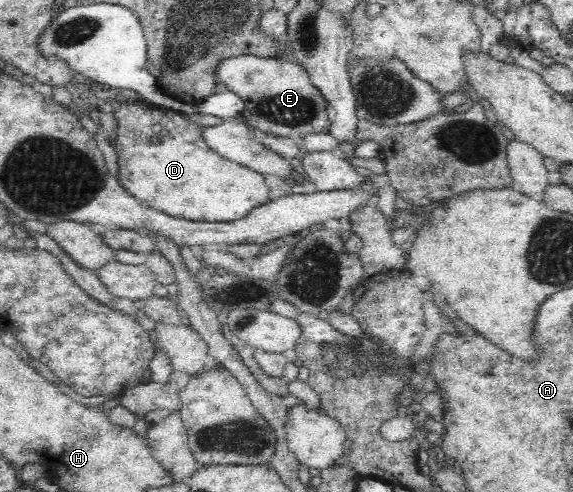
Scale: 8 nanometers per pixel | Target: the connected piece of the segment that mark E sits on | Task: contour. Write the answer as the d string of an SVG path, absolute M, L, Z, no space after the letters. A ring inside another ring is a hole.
M247 54L222 61L217 74L218 80L228 90L245 100L241 117L249 128L293 139L329 132L331 121L326 112L328 102L322 92L313 86L308 70L298 63Z

